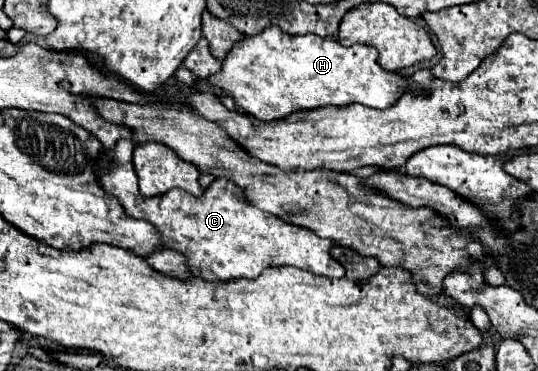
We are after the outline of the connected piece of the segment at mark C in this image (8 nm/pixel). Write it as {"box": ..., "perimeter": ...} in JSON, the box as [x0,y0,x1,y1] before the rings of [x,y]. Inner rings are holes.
{"box":[98,140,344,282],"perimeter":[[[120,140],[116,148],[104,150],[98,158],[98,178],[106,192],[120,198],[128,216],[148,220],[160,234],[162,246],[186,256],[192,274],[208,282],[228,282],[236,278],[258,278],[264,268],[294,266],[328,278],[342,278],[344,266],[330,256],[332,240],[316,236],[312,230],[284,222],[282,218],[262,212],[244,200],[244,190],[230,180],[214,180],[200,198],[170,190],[162,196],[146,198],[138,192],[138,176],[132,168],[134,142]]]}

